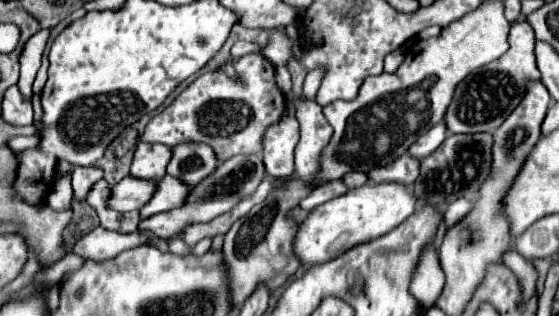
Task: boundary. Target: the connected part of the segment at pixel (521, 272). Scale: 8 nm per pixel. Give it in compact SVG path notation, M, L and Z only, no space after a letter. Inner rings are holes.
M511 250L505 254L505 266L509 266L513 270L513 274L519 278L521 284L521 292L525 298L531 298L533 294L537 294L537 268L533 266L533 262L529 262L527 258L523 258L517 250Z

